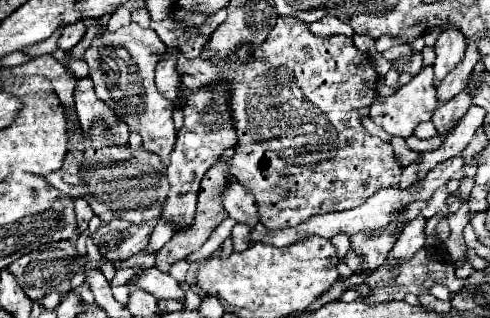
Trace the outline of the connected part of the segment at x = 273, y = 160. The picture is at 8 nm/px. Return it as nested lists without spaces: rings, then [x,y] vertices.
[[[279,17],[277,19],[277,25],[273,27],[273,31],[269,33],[269,37],[265,39],[265,43],[261,47],[255,49],[253,53],[253,61],[245,63],[245,65],[213,65],[211,61],[207,59],[201,59],[201,57],[195,57],[195,59],[187,59],[185,53],[179,49],[179,47],[167,47],[165,53],[159,55],[161,59],[167,59],[167,57],[177,57],[177,69],[179,69],[179,75],[181,75],[181,83],[183,87],[187,89],[197,89],[197,87],[203,87],[203,85],[209,85],[213,83],[215,79],[227,79],[229,85],[231,85],[231,111],[233,111],[233,121],[235,121],[235,129],[237,129],[237,137],[239,142],[235,147],[235,153],[231,159],[231,175],[249,191],[253,193],[255,201],[257,201],[257,207],[259,207],[259,221],[263,225],[267,225],[269,229],[285,229],[285,227],[293,227],[293,225],[299,225],[303,221],[307,221],[309,217],[317,215],[317,213],[327,213],[327,211],[345,211],[345,209],[351,209],[351,207],[359,207],[363,201],[367,201],[367,197],[371,197],[375,191],[383,189],[383,187],[399,187],[399,177],[401,177],[401,165],[399,161],[395,159],[393,155],[393,147],[385,141],[381,141],[379,137],[371,137],[363,125],[361,125],[361,117],[369,113],[369,107],[371,103],[375,101],[375,95],[377,95],[377,71],[375,71],[375,65],[371,63],[371,59],[367,55],[363,55],[351,37],[345,37],[345,35],[333,35],[333,37],[319,37],[319,35],[313,35],[309,31],[309,27],[295,19],[295,17]]]

